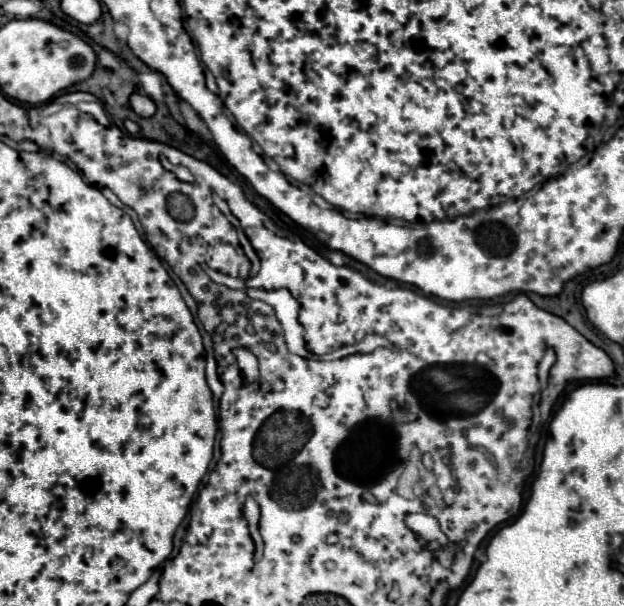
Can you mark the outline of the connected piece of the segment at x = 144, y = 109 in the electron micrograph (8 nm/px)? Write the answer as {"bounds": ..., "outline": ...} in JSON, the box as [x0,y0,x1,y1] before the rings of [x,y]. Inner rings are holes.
{"bounds":[131,94,155,118],"outline":[[[133,94],[131,96],[131,108],[143,118],[149,118],[155,114],[155,102],[145,94]]]}

